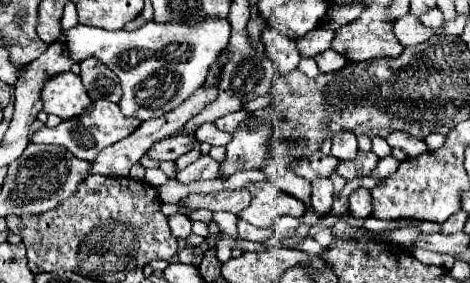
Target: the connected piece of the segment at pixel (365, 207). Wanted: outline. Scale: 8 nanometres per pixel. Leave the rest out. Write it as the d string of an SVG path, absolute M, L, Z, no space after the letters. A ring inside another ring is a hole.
M359 187L349 195L349 215L353 217L369 217L373 213L373 199L371 199L371 189Z

